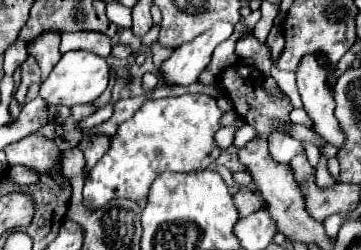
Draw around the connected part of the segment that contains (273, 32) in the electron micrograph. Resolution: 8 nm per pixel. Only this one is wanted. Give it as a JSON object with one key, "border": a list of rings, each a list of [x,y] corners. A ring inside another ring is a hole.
{"border":[[[272,27],[272,29],[270,29],[268,39],[266,39],[266,45],[270,47],[272,59],[276,61],[276,59],[278,59],[278,53],[282,53],[282,49],[284,49],[284,35],[282,35],[282,31],[280,31],[278,27]]]}

